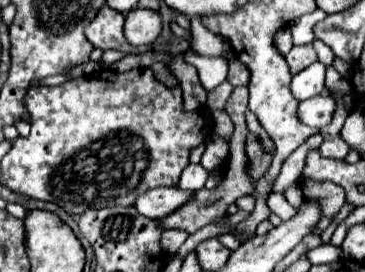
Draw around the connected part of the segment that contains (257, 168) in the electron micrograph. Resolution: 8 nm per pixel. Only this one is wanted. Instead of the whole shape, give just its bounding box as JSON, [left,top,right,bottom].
[247,133,273,179]

